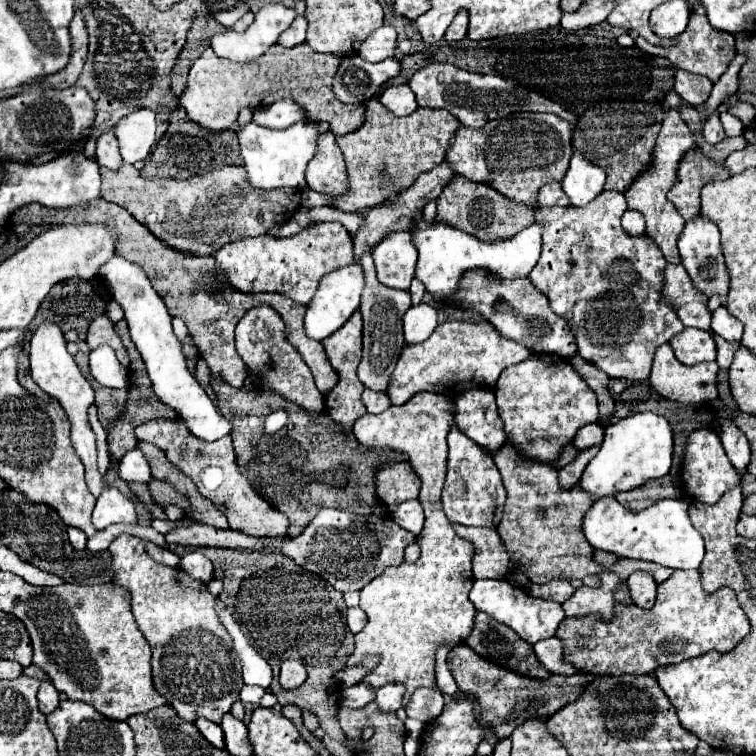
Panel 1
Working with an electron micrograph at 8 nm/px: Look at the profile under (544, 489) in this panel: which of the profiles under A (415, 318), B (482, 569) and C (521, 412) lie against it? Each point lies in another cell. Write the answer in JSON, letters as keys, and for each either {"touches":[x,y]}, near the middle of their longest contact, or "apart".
{"A":"apart","B":{"touches":[504,549]},"C":{"touches":[525,455]}}

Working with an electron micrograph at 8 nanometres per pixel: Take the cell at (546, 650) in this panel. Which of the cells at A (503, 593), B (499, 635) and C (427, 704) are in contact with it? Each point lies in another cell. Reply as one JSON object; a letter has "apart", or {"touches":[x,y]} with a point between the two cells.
{"A":{"touches":[543,639]},"B":{"touches":[539,660]},"C":"apart"}

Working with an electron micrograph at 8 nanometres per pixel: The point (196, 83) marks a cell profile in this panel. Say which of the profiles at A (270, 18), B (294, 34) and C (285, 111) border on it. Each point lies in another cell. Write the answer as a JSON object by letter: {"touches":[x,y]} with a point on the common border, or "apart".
{"A":{"touches":[240,61]},"B":{"touches":[290,47]},"C":{"touches":[284,98]}}

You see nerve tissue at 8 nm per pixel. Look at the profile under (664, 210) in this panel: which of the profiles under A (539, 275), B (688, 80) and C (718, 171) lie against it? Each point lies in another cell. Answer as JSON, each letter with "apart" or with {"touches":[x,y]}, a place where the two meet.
{"A":{"touches":[658,246]},"B":{"touches":[678,95]},"C":{"touches":[679,162]}}

